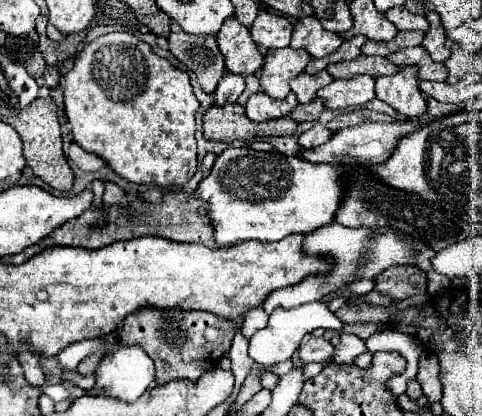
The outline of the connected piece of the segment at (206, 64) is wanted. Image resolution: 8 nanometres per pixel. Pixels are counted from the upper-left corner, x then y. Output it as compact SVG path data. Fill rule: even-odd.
M171 22L169 50L179 62L195 72L197 82L205 92L215 92L221 76L225 74L223 56L219 54L215 36L187 34L177 22Z

